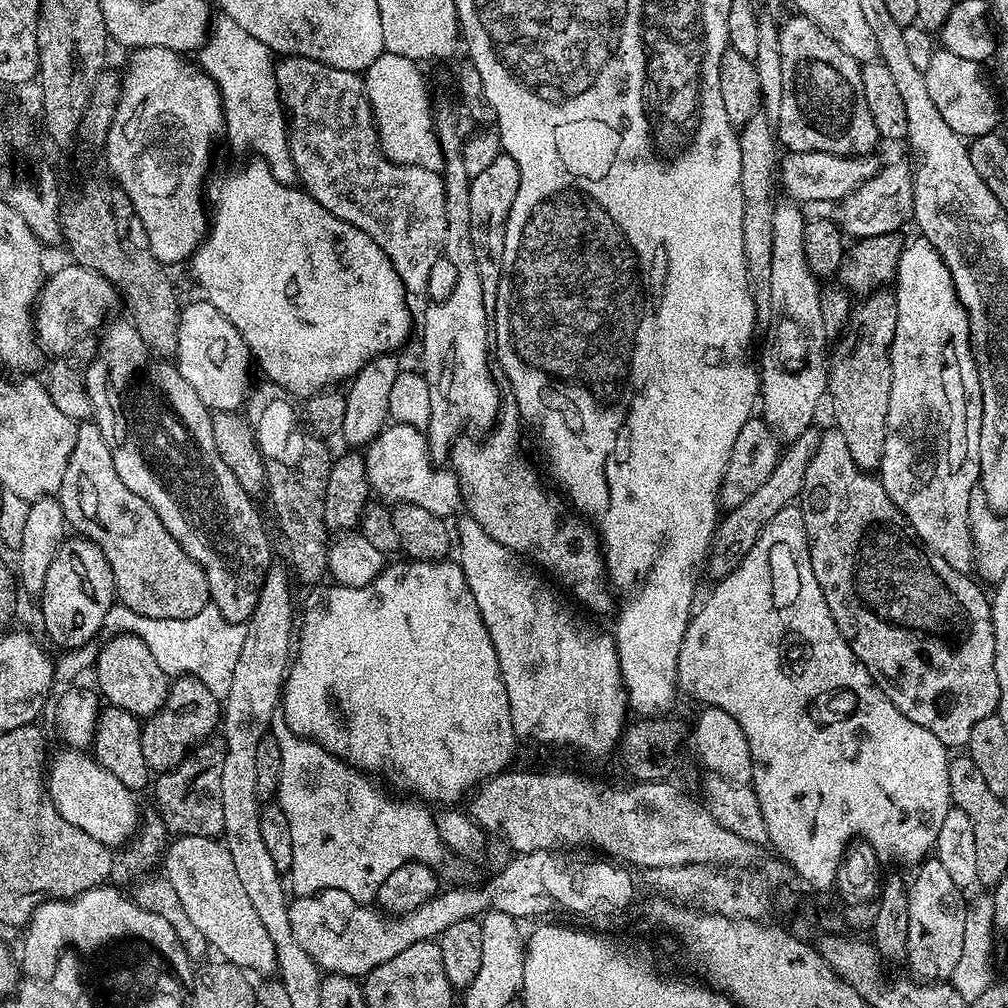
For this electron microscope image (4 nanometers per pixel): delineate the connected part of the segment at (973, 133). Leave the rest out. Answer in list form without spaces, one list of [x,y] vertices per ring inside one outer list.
[[[943,48],[933,51],[930,66],[925,69],[927,90],[934,98],[938,112],[955,133],[968,140],[993,132],[999,127],[999,95],[985,70],[983,65],[961,58],[958,54],[951,54]]]

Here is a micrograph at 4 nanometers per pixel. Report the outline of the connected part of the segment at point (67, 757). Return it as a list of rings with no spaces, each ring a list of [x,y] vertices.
[[[67,746],[61,752],[51,753],[46,768],[48,796],[52,805],[78,830],[86,830],[90,838],[109,846],[124,844],[136,833],[142,815],[142,808],[136,805],[137,797],[110,774],[96,760],[95,755]]]

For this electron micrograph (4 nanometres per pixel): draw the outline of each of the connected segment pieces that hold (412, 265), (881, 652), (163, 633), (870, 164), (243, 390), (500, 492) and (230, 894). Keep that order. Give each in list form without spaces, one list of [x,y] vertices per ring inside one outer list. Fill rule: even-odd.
[[[286,56],[276,64],[276,82],[280,85],[280,98],[284,105],[284,111],[288,115],[288,145],[290,146],[290,158],[296,167],[297,181],[305,192],[313,196],[319,204],[326,206],[326,210],[330,210],[330,214],[342,218],[342,222],[350,222],[350,226],[358,226],[366,234],[370,234],[370,238],[374,238],[374,242],[378,242],[378,246],[384,248],[398,278],[404,284],[405,292],[413,297],[422,295],[428,288],[428,279],[432,276],[432,267],[435,266],[436,259],[441,259],[444,235],[447,234],[446,194],[441,173],[418,168],[414,164],[396,164],[384,155],[384,149],[380,147],[380,134],[376,131],[376,114],[372,111],[366,80],[361,73],[338,70],[334,66],[326,66],[322,62],[311,60],[305,56]]]
[[[835,426],[820,432],[818,450],[814,450],[810,466],[806,466],[803,500],[810,566],[814,566],[814,578],[818,578],[826,606],[830,606],[830,614],[850,650],[910,722],[926,726],[949,750],[956,750],[959,744],[967,745],[974,725],[982,718],[997,715],[1000,707],[989,593],[984,593],[969,573],[954,570],[946,558],[921,544],[879,479],[873,473],[863,472],[858,462],[850,458],[846,438]],[[967,628],[968,640],[960,640]]]
[[[119,602],[113,603],[110,610],[106,610],[104,627],[105,637],[137,636],[146,642],[150,654],[154,654],[158,666],[170,678],[177,676],[197,676],[217,698],[228,695],[228,683],[234,678],[234,666],[244,642],[244,624],[231,624],[214,607],[198,610],[190,618],[146,618],[146,614],[138,614],[130,610],[130,606]]]
[[[787,151],[778,164],[778,178],[789,199],[800,204],[810,201],[840,202],[872,178],[880,169],[876,156],[844,156],[826,151]]]
[[[197,298],[193,304],[181,307],[174,363],[182,378],[194,386],[198,398],[213,413],[235,412],[245,407],[250,391],[248,371],[254,368],[252,354],[230,318],[222,315],[209,300]]]
[[[508,394],[501,399],[500,414],[485,435],[489,435],[485,440],[475,440],[469,434],[461,434],[453,440],[450,468],[456,473],[456,480],[460,483],[463,507],[467,515],[472,516],[474,522],[482,526],[486,534],[490,534],[490,538],[494,538],[494,542],[502,542],[502,546],[539,566],[557,585],[565,584],[590,611],[608,612],[612,608],[612,596],[608,593],[610,584],[606,579],[604,553],[597,533],[579,515],[573,514],[563,499],[560,501],[556,496],[548,496],[547,490],[540,485],[535,470],[527,468],[516,457],[520,452],[520,428],[522,429],[522,421],[516,399]]]
[[[176,836],[164,853],[162,875],[174,886],[190,922],[202,930],[213,953],[221,952],[227,963],[245,970],[264,972],[260,974],[277,971],[274,942],[266,934],[266,926],[262,926],[262,918],[258,918],[246,890],[242,890],[234,858],[230,858],[223,842],[211,836]]]

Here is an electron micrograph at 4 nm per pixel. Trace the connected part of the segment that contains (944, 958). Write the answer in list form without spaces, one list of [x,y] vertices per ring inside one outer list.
[[[934,858],[925,859],[915,872],[916,877],[911,877],[908,886],[910,926],[906,964],[912,967],[911,975],[921,982],[948,982],[962,954],[962,942],[966,939],[966,914],[970,908],[964,905],[965,893],[954,886],[942,862]]]

